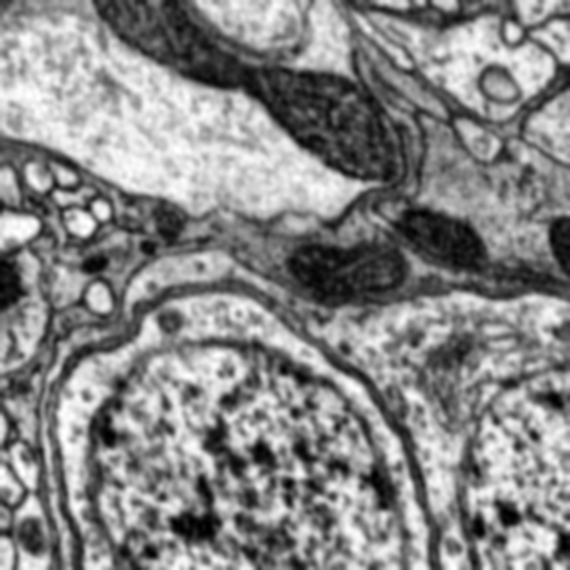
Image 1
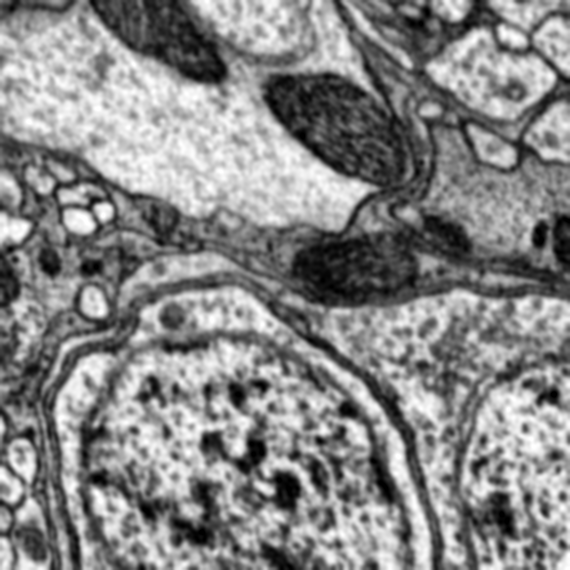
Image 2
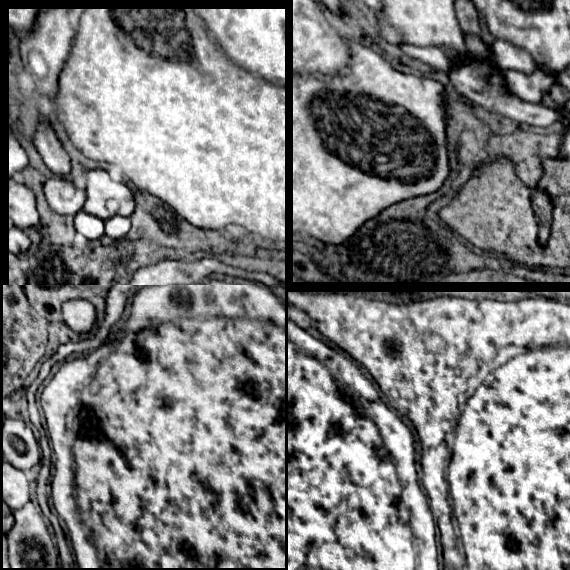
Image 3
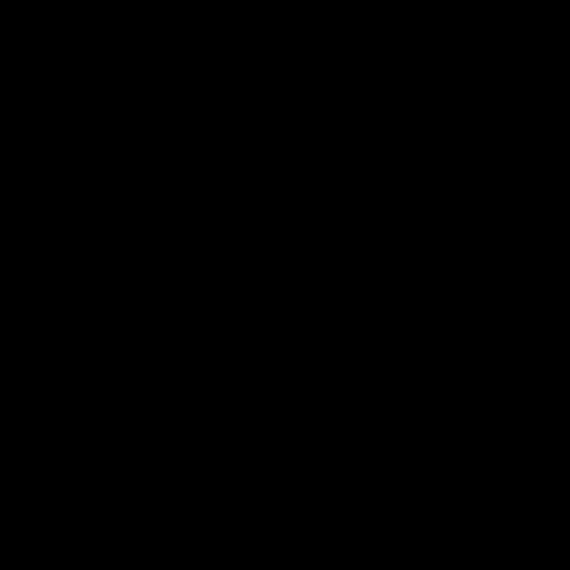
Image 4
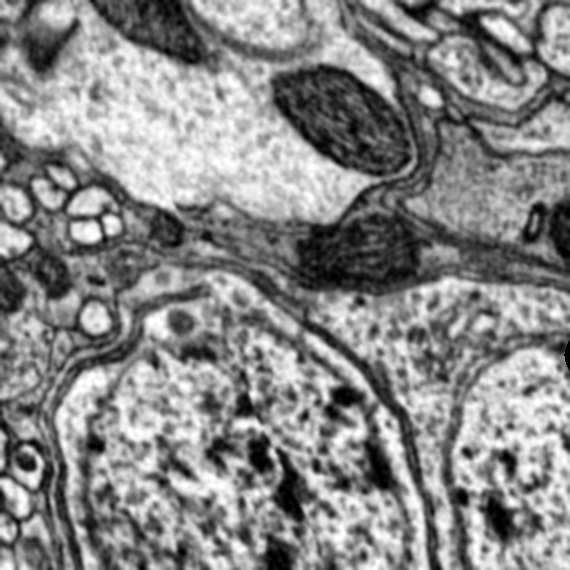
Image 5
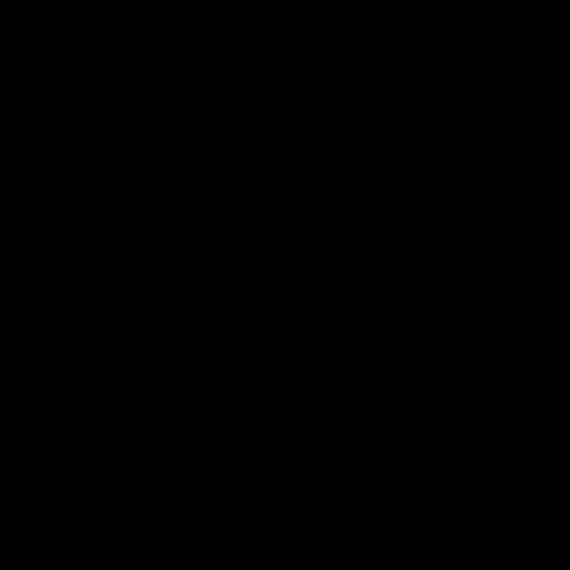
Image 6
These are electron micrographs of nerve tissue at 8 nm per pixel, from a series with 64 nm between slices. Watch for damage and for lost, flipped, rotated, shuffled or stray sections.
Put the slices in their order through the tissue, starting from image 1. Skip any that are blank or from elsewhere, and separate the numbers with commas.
1, 2, 5, 3

